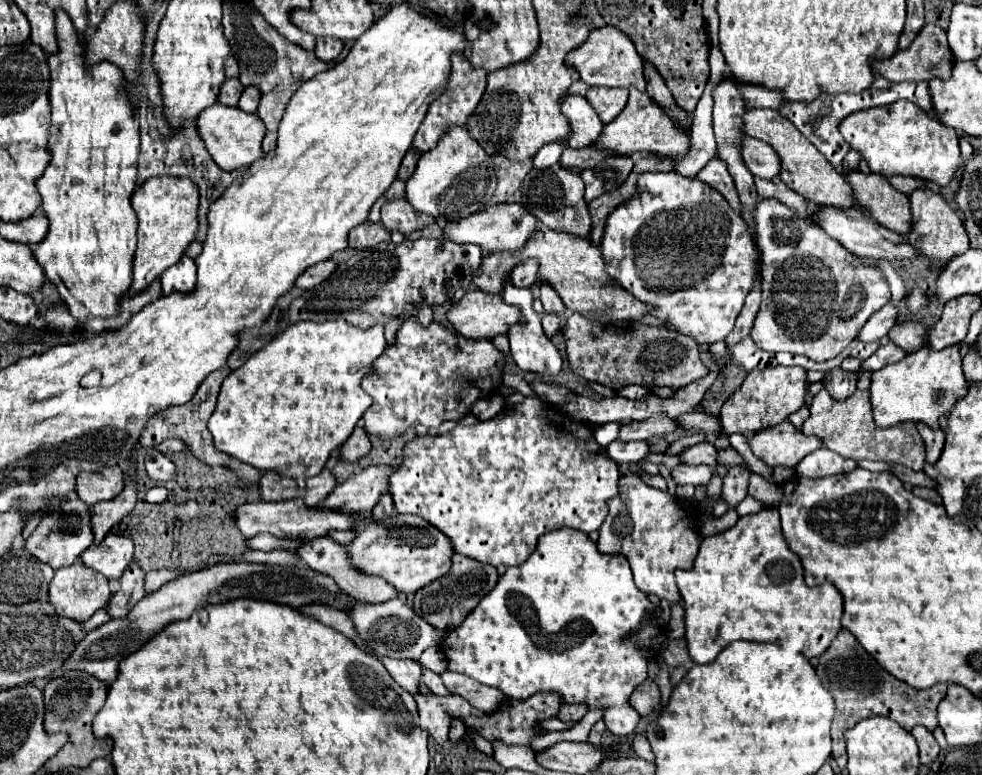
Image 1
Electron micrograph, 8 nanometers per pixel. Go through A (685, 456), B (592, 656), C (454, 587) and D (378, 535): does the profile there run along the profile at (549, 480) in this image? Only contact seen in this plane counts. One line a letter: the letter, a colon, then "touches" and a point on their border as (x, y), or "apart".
A: apart
B: touches (542, 535)
C: touches (475, 559)
D: touches (430, 524)

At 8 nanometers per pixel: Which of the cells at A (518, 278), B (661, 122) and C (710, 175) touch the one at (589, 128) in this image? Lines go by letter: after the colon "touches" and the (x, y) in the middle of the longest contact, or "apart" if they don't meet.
A: apart
B: touches (599, 135)
C: apart

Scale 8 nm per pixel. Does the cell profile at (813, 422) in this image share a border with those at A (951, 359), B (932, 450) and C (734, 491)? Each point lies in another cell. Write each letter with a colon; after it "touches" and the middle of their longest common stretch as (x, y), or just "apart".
A: touches (884, 427)
B: touches (923, 442)
C: apart

